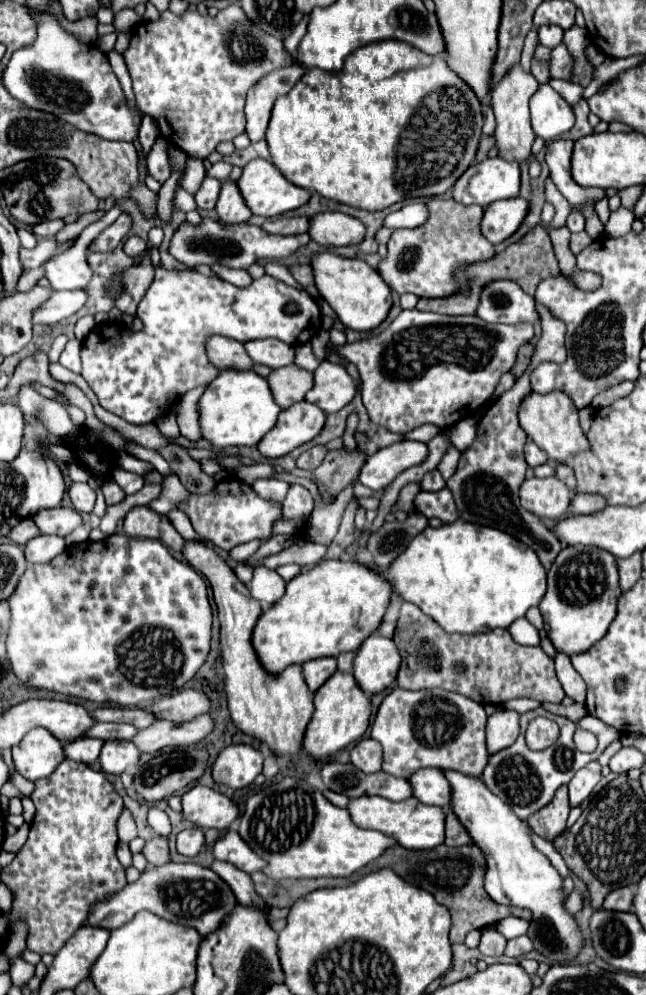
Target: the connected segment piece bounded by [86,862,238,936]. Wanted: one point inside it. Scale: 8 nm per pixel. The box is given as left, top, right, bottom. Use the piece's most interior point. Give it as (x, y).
(190, 894)

